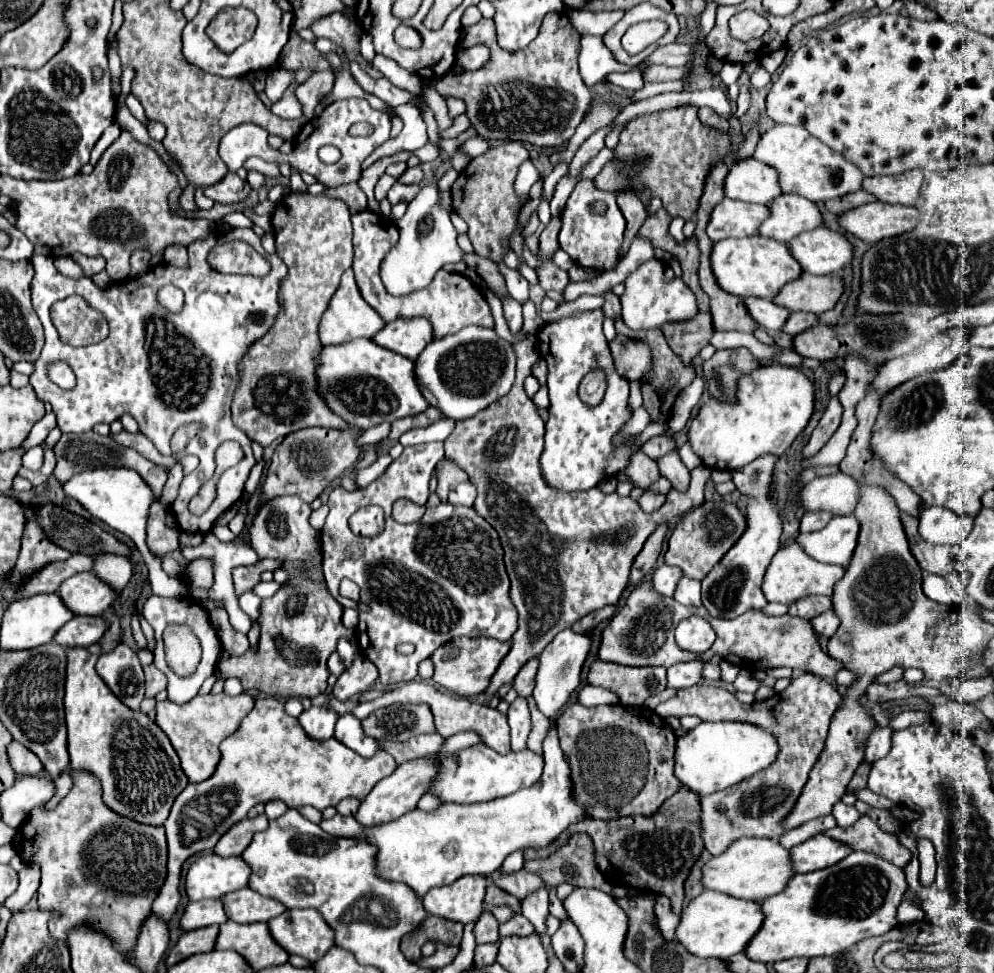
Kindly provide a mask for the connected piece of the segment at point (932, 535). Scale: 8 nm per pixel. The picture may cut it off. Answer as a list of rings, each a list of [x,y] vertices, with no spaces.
[[[925,508],[921,518],[919,518],[919,534],[927,544],[959,544],[963,542],[969,532],[973,530],[973,520],[975,518],[963,518],[957,516],[949,508]]]

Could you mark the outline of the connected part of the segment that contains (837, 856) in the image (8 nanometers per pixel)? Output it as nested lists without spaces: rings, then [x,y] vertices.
[[[817,834],[807,842],[791,848],[791,860],[797,872],[815,872],[837,864],[851,852],[851,846],[845,846],[843,842],[837,842],[825,834]]]

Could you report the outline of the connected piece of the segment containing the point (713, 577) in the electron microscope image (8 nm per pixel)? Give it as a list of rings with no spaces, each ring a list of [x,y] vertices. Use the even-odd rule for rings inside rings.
[[[761,456],[755,462],[747,464],[745,468],[733,470],[733,482],[737,490],[751,498],[747,506],[747,530],[703,580],[701,598],[703,598],[703,606],[711,616],[737,618],[739,614],[751,608],[763,610],[767,606],[765,594],[761,590],[761,582],[771,558],[779,550],[779,536],[781,536],[781,518],[775,504],[769,498],[769,484],[773,480],[775,462],[777,456]]]

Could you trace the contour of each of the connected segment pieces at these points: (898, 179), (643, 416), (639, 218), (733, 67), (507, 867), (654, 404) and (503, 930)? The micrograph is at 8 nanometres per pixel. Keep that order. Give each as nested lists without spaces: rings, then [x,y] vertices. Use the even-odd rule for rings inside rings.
[[[909,170],[897,176],[863,178],[863,190],[869,190],[877,200],[889,204],[917,206],[921,186],[923,186],[921,170]]]
[[[643,406],[635,409],[629,419],[629,422],[625,424],[619,434],[614,436],[613,441],[615,446],[618,446],[623,441],[623,438],[626,438],[628,435],[642,432],[649,423],[650,415],[646,409]]]
[[[621,190],[621,194],[617,194],[617,204],[627,220],[627,230],[625,230],[625,246],[623,246],[623,254],[629,250],[629,244],[633,240],[633,236],[639,232],[641,224],[647,218],[645,206],[639,200],[637,190]]]
[[[723,64],[723,68],[721,68],[721,80],[729,86],[729,84],[737,82],[741,72],[743,72],[741,64]]]
[[[513,852],[511,856],[505,858],[505,862],[501,864],[499,870],[505,872],[505,874],[513,874],[513,872],[517,872],[521,868],[523,868],[523,852]]]
[[[657,328],[657,330],[643,330],[643,332],[645,332],[643,338],[637,338],[637,340],[645,340],[653,348],[653,370],[649,374],[645,374],[643,380],[641,380],[643,404],[651,412],[651,422],[667,422],[667,418],[669,418],[667,414],[669,414],[677,394],[693,382],[695,368],[693,368],[693,364],[685,366],[681,362],[681,358],[677,358],[677,354],[673,354],[673,350],[665,342],[665,336],[663,336],[661,328]]]
[[[515,914],[509,922],[499,926],[501,938],[505,938],[505,936],[529,936],[533,932],[535,932],[533,924],[525,916],[519,916],[519,914]]]

